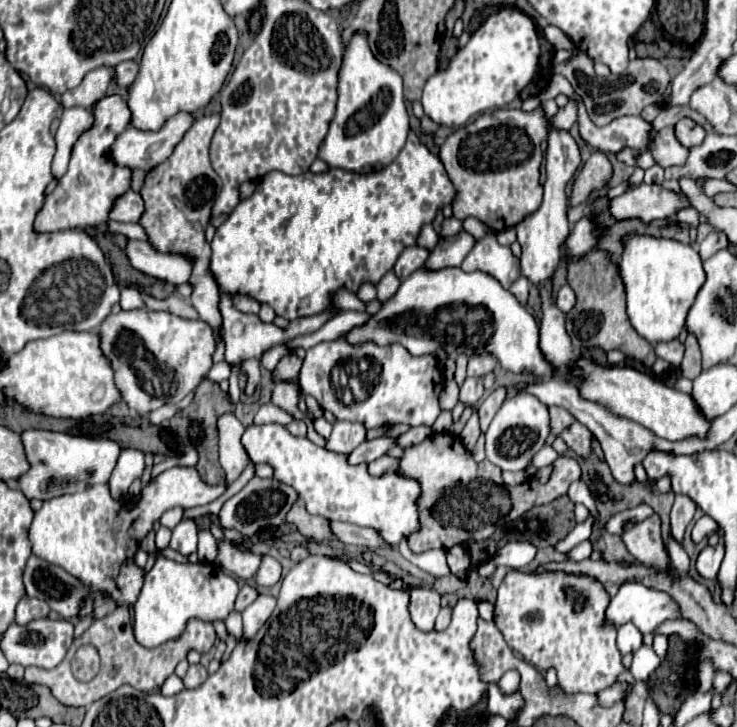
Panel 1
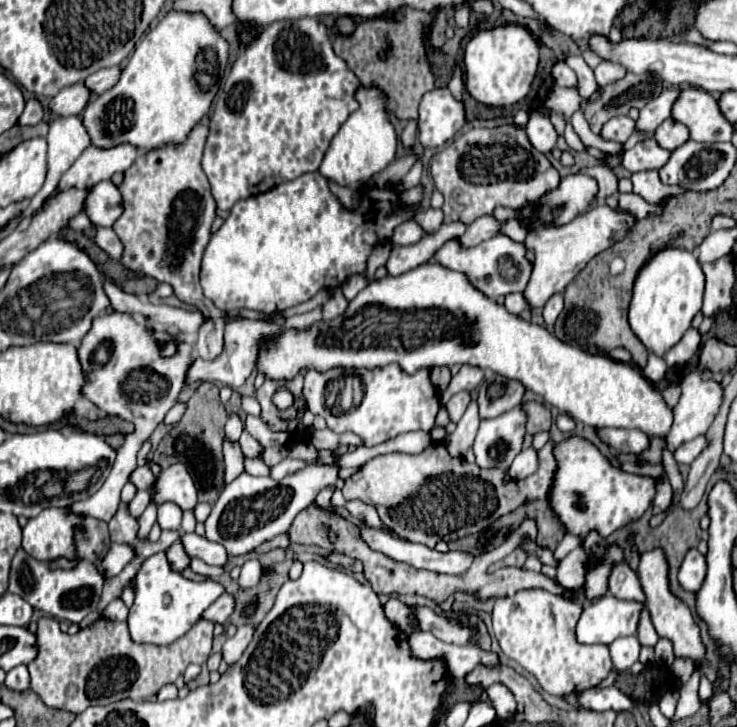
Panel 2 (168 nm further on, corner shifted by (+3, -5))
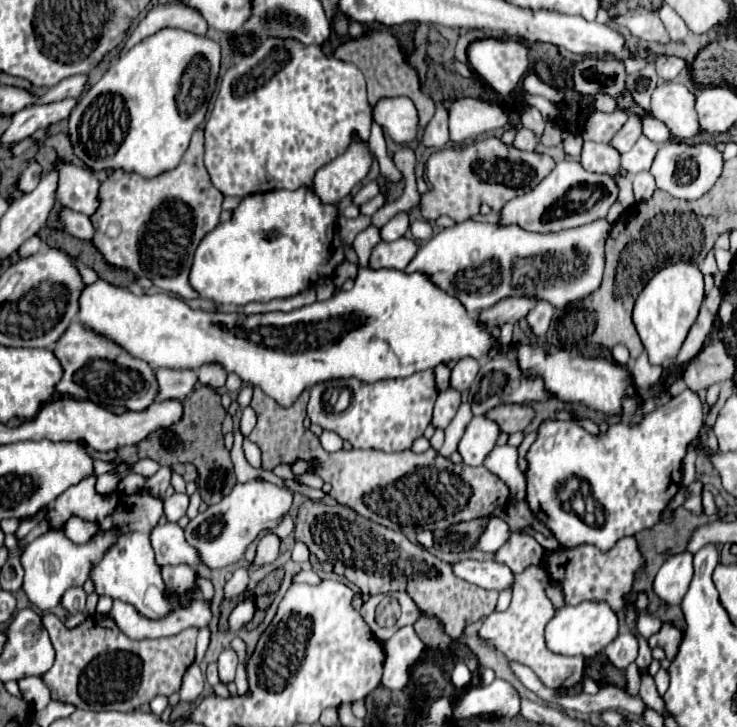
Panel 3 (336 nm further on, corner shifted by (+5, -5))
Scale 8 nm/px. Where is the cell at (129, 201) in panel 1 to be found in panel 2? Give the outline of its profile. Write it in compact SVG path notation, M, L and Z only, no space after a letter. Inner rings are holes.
M102 181L90 187L90 195L84 205L84 213L94 225L112 227L122 215L122 195L112 181Z

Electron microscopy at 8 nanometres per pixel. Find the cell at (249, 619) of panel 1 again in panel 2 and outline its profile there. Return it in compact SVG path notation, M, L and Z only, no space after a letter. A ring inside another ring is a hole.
M244 623L244 625L238 627L238 631L232 637L228 637L228 641L222 647L222 655L224 655L224 661L228 665L236 663L242 657L242 653L246 651L246 647L248 647L252 635L254 635L254 629L256 627L252 623Z

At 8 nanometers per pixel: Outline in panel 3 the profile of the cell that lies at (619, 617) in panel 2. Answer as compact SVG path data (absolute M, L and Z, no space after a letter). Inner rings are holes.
M580 603L580 605L564 605L556 609L556 615L548 621L544 629L544 637L548 649L558 655L582 655L594 657L598 655L614 637L618 635L618 617L606 603Z

